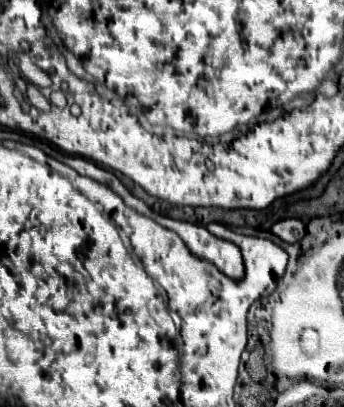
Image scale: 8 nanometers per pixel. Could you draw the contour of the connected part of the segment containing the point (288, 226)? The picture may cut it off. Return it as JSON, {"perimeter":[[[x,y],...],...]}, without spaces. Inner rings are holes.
{"perimeter":[[[286,218],[272,226],[272,234],[276,234],[284,242],[300,242],[306,234],[306,226],[298,218]]]}

